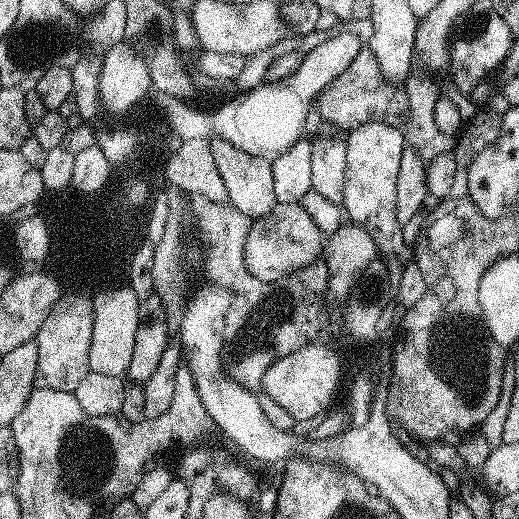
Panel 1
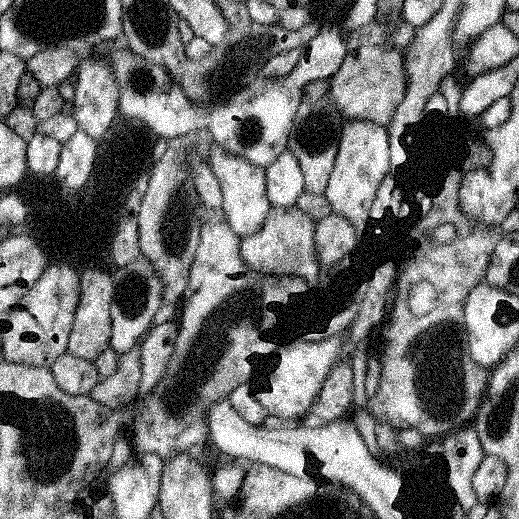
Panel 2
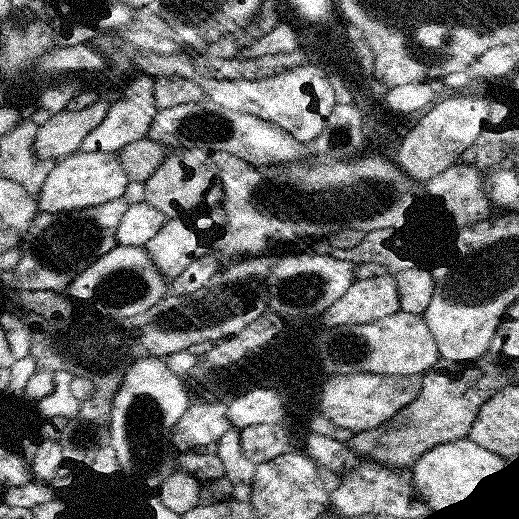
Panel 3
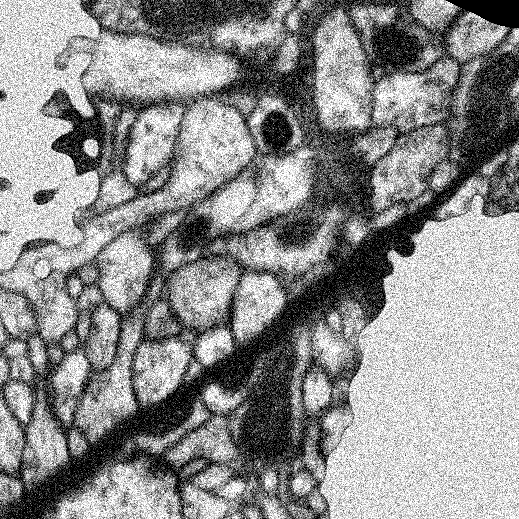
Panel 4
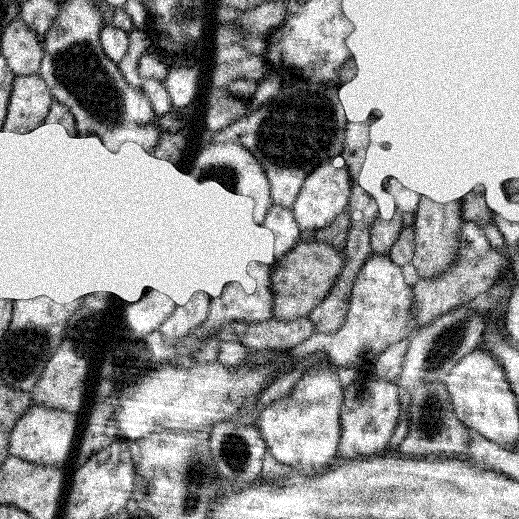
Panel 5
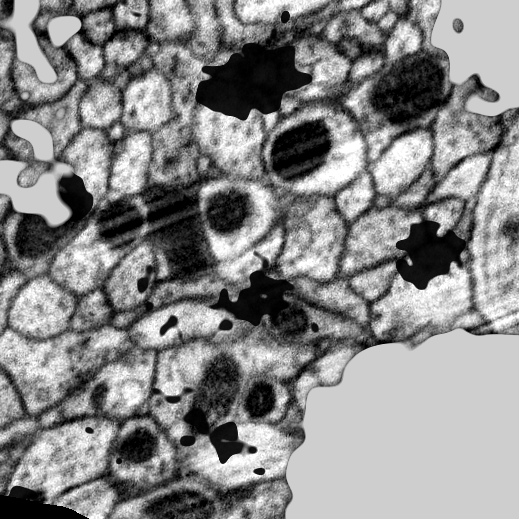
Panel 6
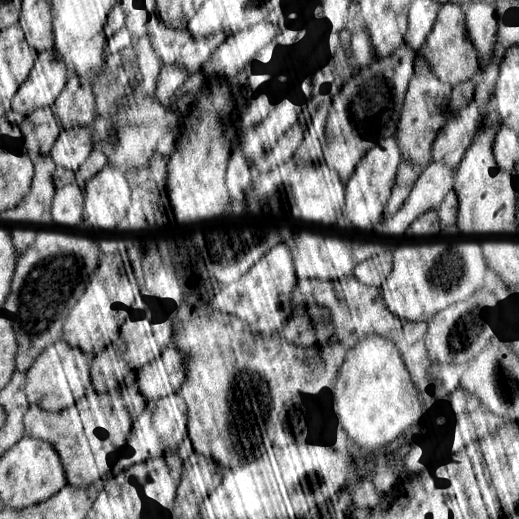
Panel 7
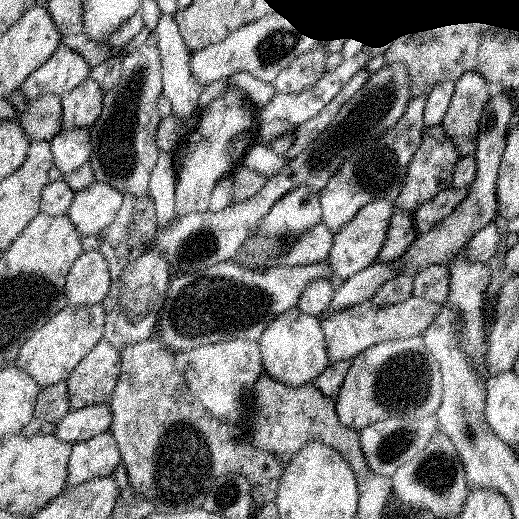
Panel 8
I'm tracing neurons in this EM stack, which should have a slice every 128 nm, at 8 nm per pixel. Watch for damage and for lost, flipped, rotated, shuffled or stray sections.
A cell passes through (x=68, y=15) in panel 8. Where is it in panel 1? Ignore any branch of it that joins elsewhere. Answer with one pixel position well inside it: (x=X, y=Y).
(x=2, y=13)

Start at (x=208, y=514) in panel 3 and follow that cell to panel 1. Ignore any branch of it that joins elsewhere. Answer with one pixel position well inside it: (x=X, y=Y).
(x=8, y=127)

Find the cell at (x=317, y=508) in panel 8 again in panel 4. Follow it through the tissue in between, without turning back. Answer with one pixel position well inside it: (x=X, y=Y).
(x=211, y=143)

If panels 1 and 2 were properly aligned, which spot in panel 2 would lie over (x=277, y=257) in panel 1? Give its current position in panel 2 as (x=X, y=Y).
(x=257, y=251)

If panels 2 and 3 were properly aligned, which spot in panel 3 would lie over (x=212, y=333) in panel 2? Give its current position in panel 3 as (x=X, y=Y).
(x=304, y=203)

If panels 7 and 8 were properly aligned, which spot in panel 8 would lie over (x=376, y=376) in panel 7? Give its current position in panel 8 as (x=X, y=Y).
(x=312, y=466)

